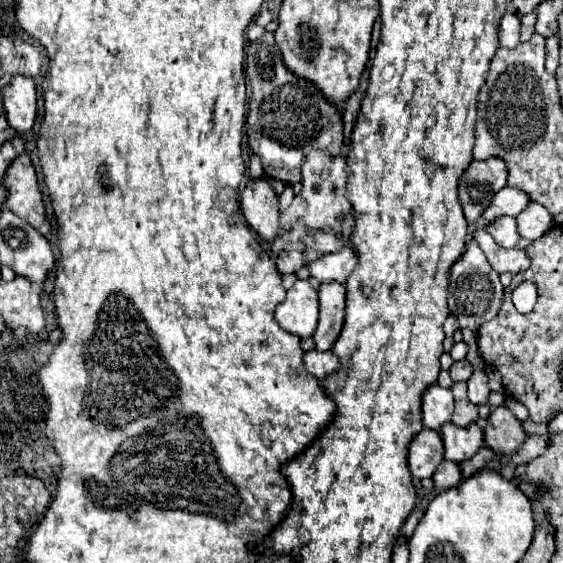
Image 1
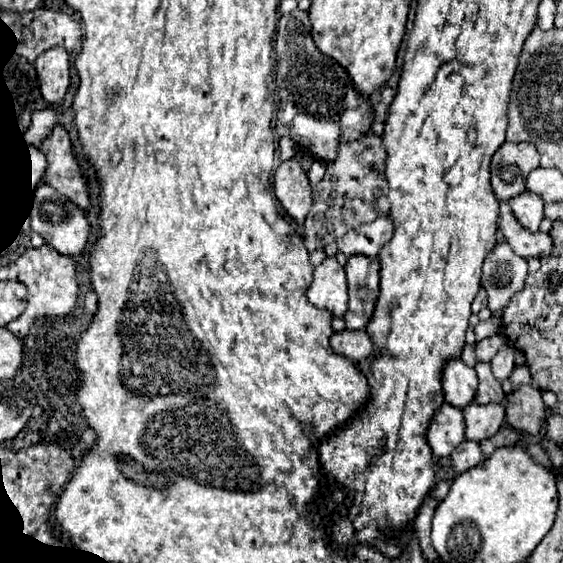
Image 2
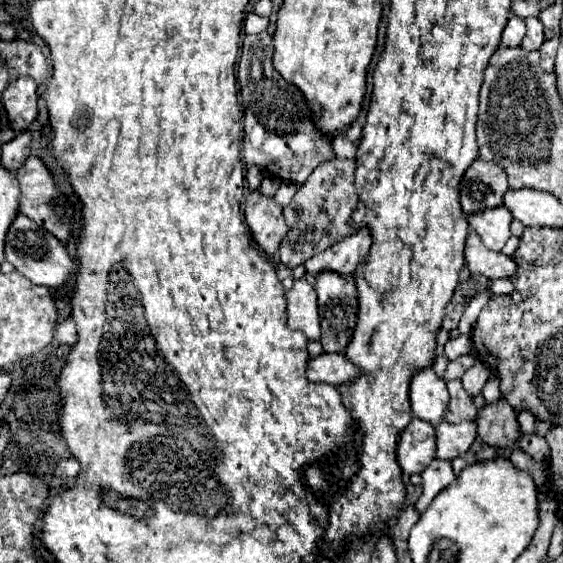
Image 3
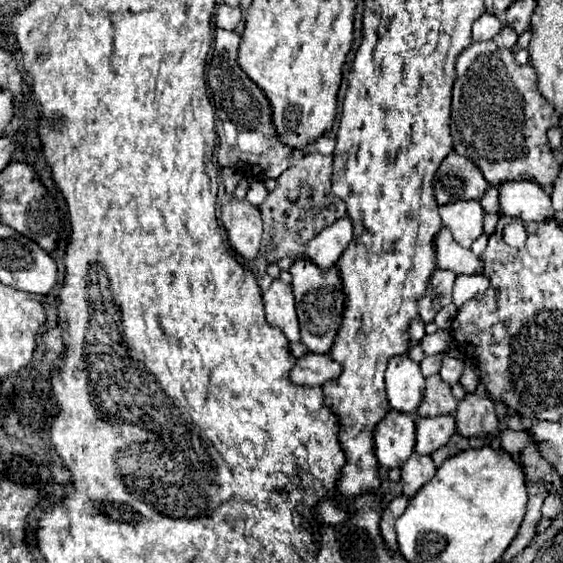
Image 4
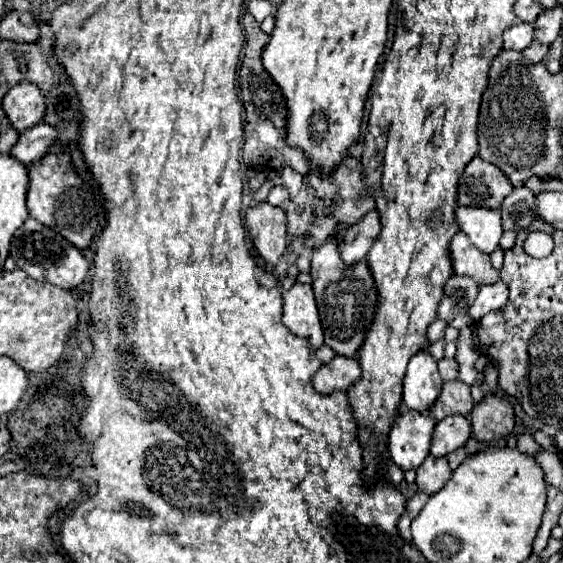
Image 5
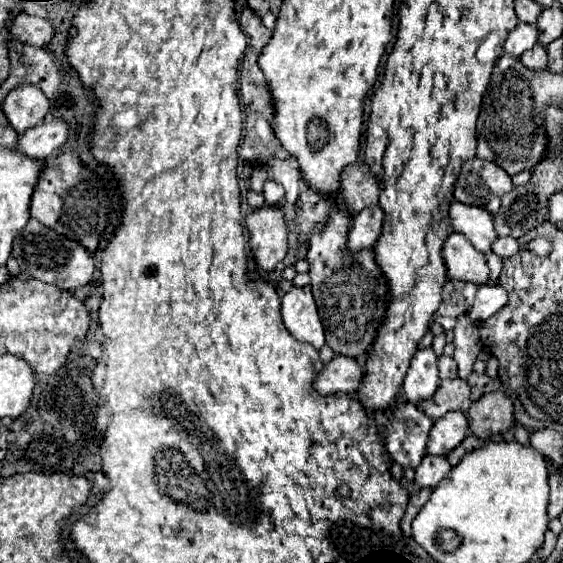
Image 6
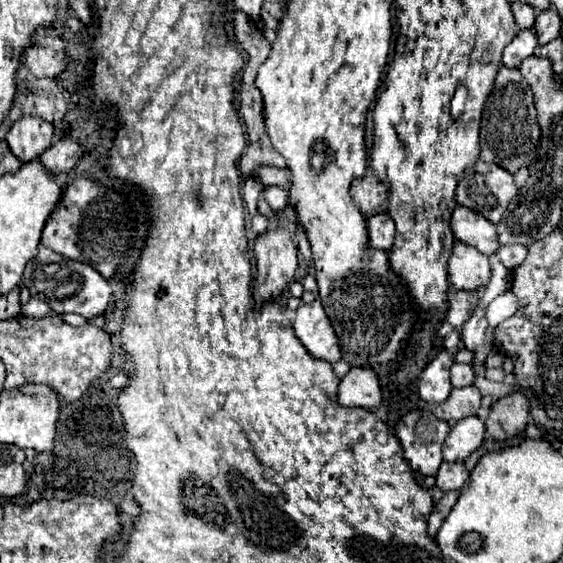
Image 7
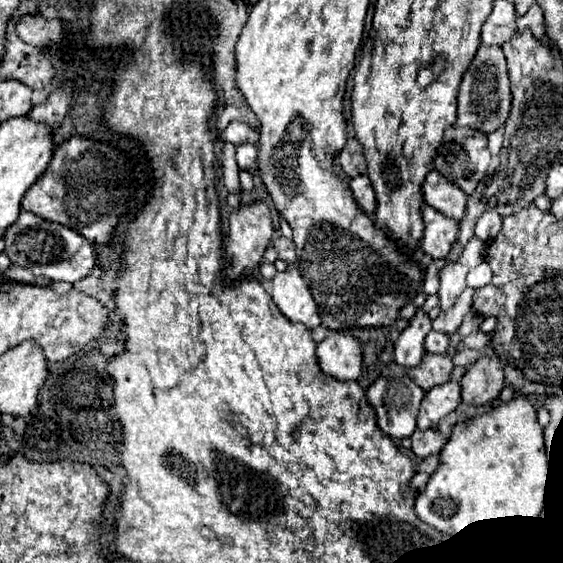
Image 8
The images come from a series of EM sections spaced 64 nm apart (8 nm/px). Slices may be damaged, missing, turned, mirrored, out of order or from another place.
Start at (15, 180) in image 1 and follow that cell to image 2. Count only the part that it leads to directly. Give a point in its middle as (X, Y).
(64, 173)

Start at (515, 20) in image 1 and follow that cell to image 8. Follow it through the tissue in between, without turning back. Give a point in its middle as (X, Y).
(500, 27)

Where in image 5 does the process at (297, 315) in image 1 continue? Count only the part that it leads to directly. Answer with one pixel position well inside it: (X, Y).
(302, 318)

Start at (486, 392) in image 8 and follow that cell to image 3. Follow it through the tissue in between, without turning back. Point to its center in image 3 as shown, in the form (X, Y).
(497, 425)

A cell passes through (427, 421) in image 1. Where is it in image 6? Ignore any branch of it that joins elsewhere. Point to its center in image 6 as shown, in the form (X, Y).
(422, 380)

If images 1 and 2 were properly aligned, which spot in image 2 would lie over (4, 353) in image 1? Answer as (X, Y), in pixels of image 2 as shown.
(31, 323)

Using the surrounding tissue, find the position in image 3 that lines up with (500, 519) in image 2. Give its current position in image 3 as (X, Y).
(477, 538)

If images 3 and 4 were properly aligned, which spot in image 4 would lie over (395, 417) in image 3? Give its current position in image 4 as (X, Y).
(376, 414)

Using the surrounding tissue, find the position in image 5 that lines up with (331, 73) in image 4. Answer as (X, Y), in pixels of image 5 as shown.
(359, 75)

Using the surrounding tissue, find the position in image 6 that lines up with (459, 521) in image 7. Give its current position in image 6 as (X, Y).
(437, 513)

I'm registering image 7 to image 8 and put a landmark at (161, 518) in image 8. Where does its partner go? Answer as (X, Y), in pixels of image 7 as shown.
(187, 554)

